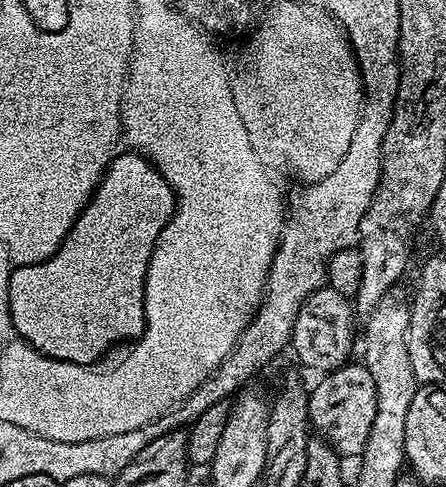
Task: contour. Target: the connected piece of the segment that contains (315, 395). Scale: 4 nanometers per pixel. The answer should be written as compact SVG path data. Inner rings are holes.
M344 363L331 372L325 372L320 382L310 389L308 394L308 420L311 428L317 429L319 436L327 441L337 453L345 458L359 458L366 447L366 439L370 435L370 423L374 423L374 411L376 410L376 388L370 371L363 363Z

